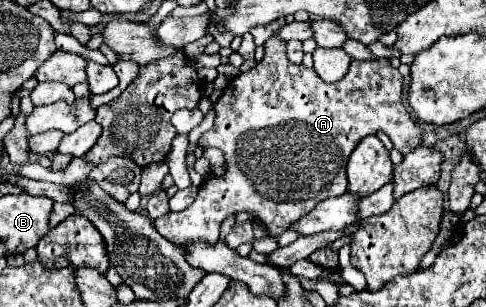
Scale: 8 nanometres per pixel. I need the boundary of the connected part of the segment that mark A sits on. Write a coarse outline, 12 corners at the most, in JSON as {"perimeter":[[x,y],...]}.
{"perimeter":[[264,58],[214,104],[226,172],[154,220],[216,244],[248,212],[272,238],[346,192],[378,130],[420,144],[390,60],[326,84]]}

